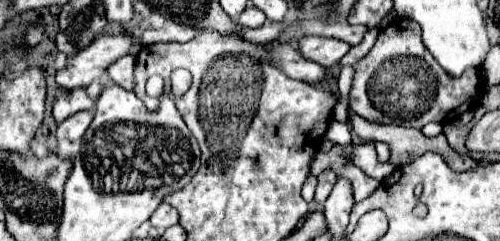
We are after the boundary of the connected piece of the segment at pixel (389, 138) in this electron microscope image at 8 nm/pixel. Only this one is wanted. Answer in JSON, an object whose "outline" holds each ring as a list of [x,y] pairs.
{"outline":[[[354,112],[350,114],[350,124],[352,124],[352,128],[356,130],[356,134],[358,134],[362,140],[366,140],[366,142],[384,142],[384,144],[388,144],[388,146],[390,146],[390,160],[388,160],[388,162],[390,162],[394,168],[412,164],[414,160],[418,160],[418,158],[420,158],[422,154],[426,154],[426,152],[440,154],[440,156],[446,160],[446,164],[448,164],[454,172],[464,172],[464,170],[470,170],[470,168],[476,168],[476,166],[478,166],[476,160],[466,158],[466,156],[458,156],[458,154],[448,146],[444,134],[438,134],[436,138],[426,138],[426,136],[424,136],[420,130],[416,130],[416,128],[404,128],[404,126],[394,126],[394,124],[370,122],[370,120],[366,120],[366,118],[354,114]]]}

